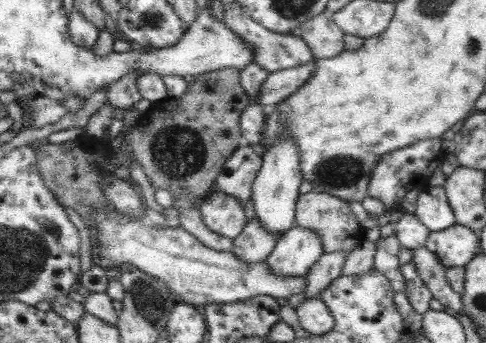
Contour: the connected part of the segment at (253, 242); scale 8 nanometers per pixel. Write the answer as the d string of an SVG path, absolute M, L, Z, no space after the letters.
M255 217L247 222L244 234L236 237L232 253L242 259L243 263L265 262L268 255L274 250L278 236L266 232Z

